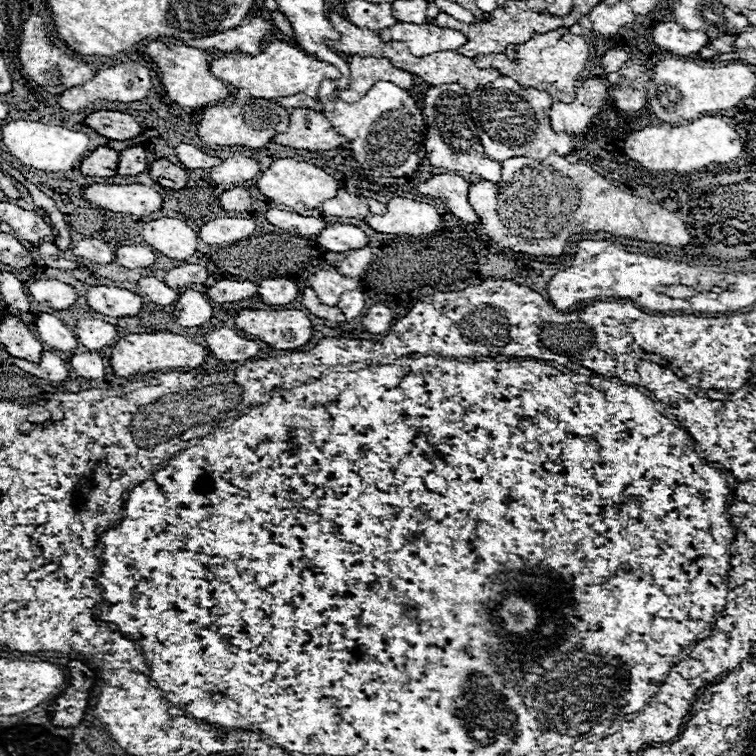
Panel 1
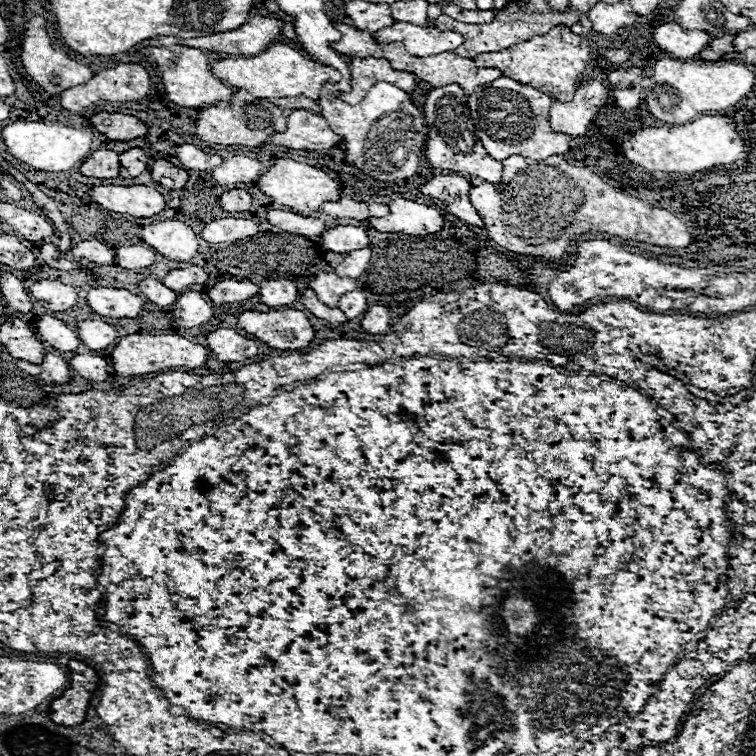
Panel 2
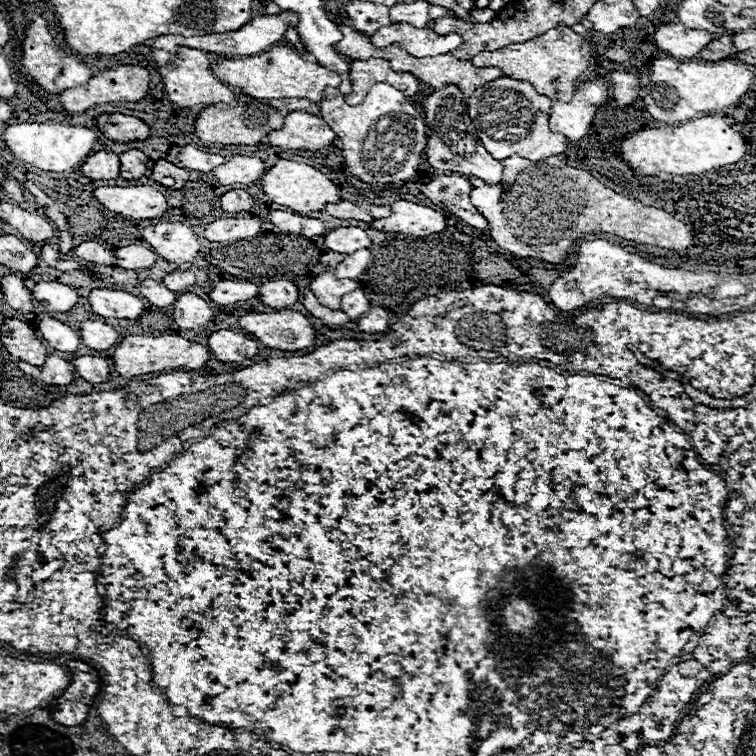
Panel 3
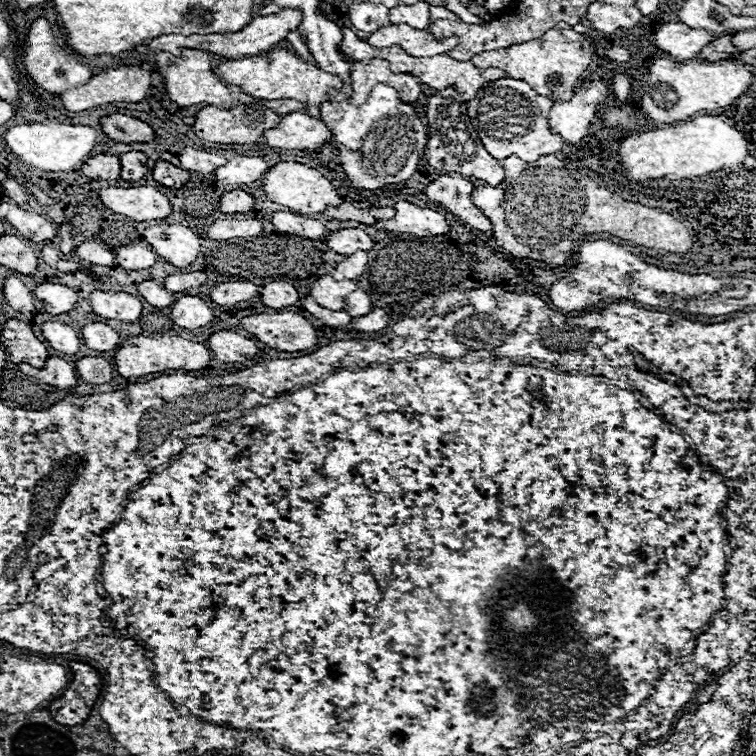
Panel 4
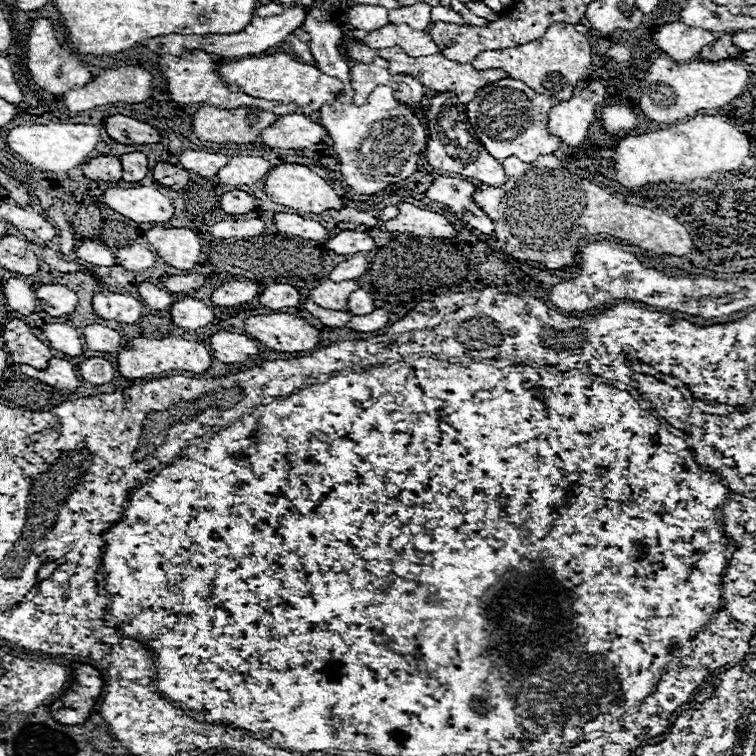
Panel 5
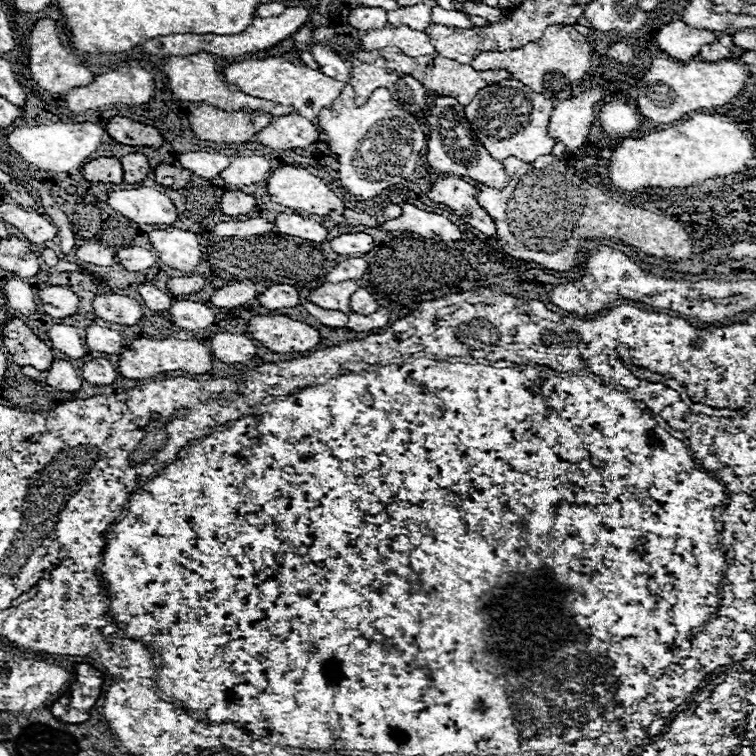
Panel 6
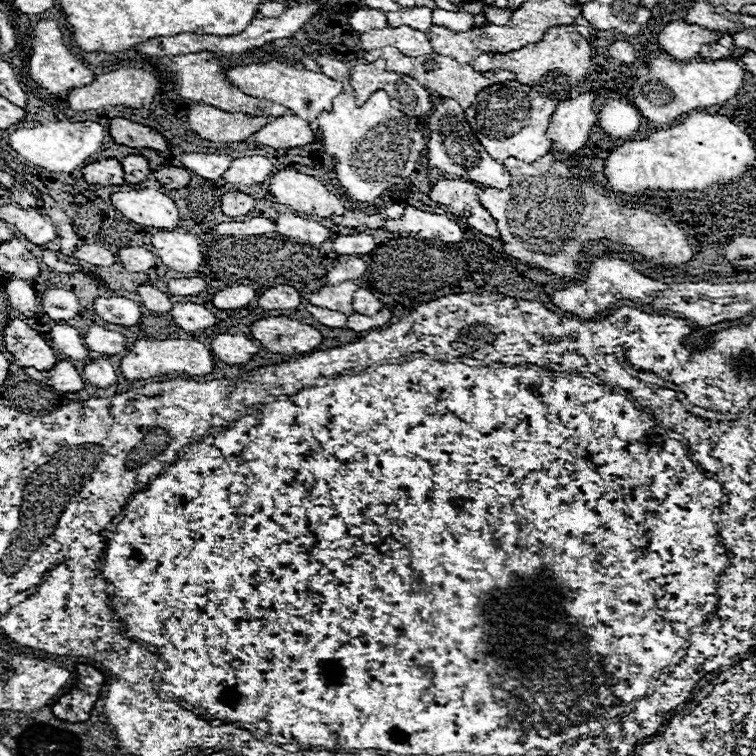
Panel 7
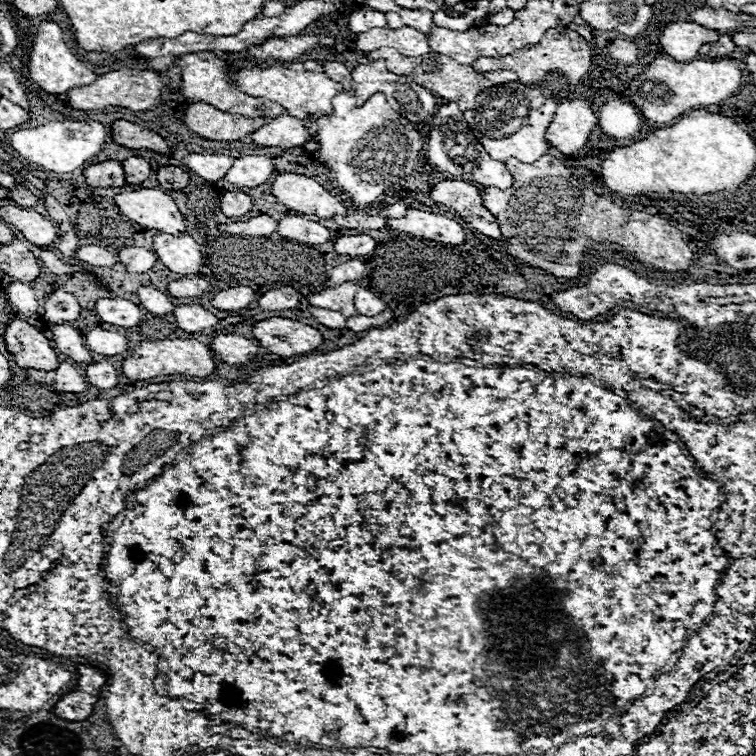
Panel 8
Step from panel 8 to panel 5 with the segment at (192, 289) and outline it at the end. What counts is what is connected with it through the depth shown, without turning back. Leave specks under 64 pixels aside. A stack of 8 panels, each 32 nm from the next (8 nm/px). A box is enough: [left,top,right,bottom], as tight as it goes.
[164,272,204,294]

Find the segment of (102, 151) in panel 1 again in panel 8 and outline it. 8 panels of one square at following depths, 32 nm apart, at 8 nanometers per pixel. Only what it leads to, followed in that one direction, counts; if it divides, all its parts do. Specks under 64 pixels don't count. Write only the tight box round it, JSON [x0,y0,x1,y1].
[84,160,126,188]

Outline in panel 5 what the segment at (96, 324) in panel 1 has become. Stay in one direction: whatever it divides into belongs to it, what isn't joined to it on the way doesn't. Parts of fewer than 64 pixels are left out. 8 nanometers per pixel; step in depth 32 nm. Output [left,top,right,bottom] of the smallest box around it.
[84,324,120,352]

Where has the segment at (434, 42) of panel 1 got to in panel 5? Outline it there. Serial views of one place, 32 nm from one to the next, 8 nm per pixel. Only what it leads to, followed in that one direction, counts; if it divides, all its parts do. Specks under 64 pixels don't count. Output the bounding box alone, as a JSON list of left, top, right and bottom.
[362,24,440,56]

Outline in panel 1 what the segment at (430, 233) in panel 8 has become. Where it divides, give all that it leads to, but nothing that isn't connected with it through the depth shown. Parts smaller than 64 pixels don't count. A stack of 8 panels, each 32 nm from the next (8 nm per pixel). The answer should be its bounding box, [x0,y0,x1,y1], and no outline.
[362,198,440,236]

